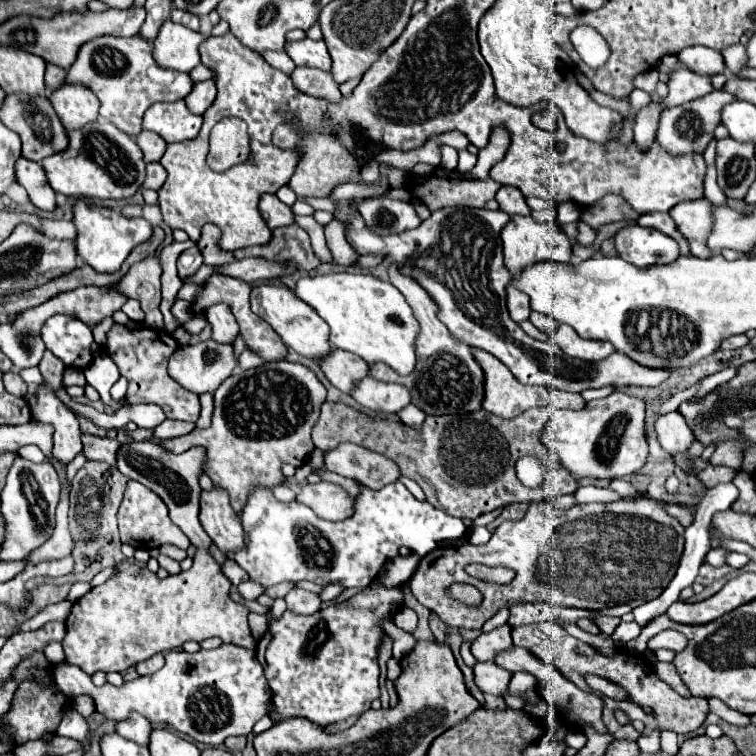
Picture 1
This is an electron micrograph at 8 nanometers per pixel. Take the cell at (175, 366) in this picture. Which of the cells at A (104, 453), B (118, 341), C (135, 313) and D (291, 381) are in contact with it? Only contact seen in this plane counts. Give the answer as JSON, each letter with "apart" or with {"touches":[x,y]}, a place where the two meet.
{"A":"apart","B":{"touches":[175,379]},"C":"apart","D":{"touches":[224,380]}}

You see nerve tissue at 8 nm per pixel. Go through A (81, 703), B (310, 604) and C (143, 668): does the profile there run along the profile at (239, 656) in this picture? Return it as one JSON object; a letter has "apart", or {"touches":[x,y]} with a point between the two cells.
{"A":{"touches":[89,696]},"B":"apart","C":{"touches":[156,670]}}

